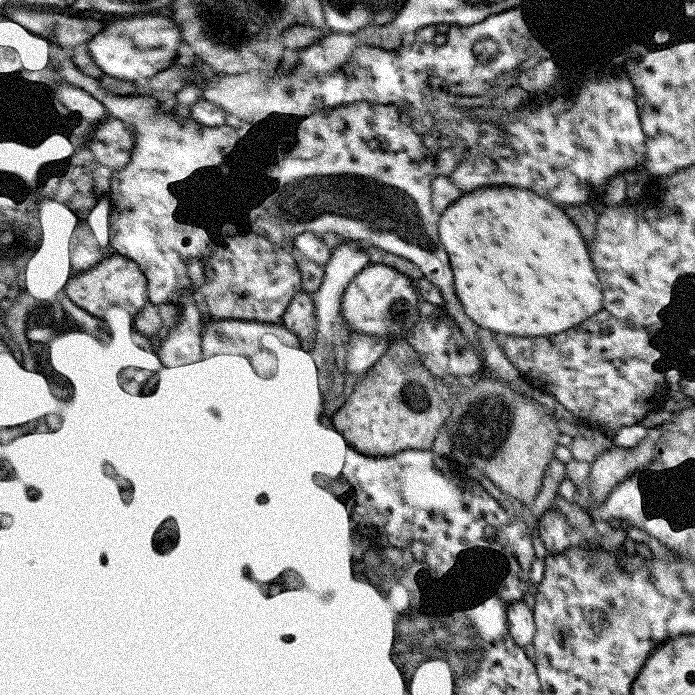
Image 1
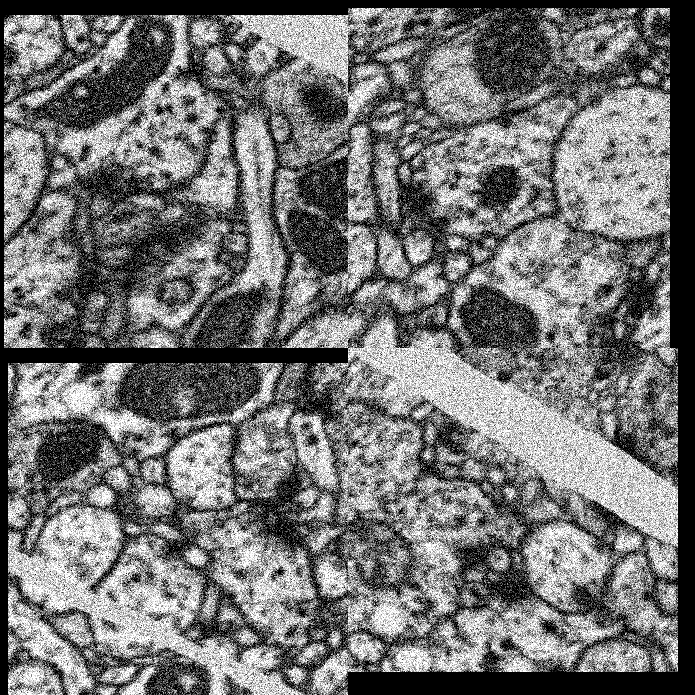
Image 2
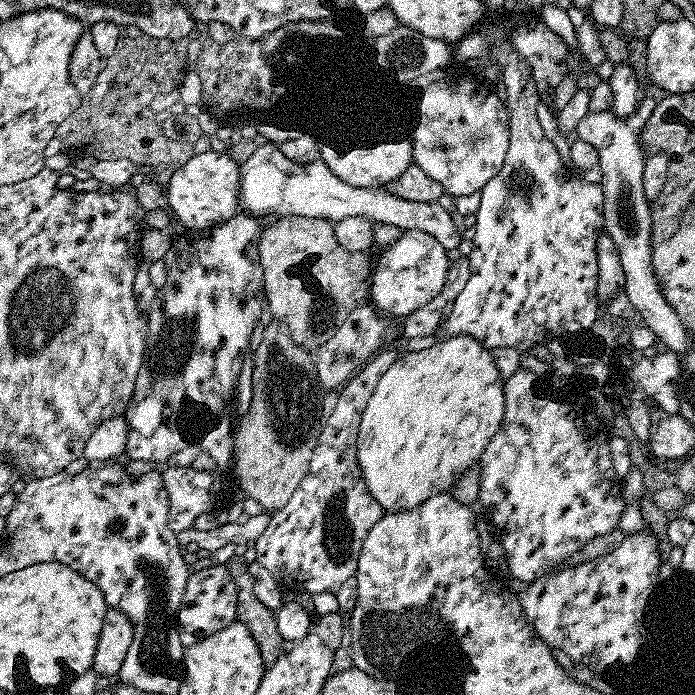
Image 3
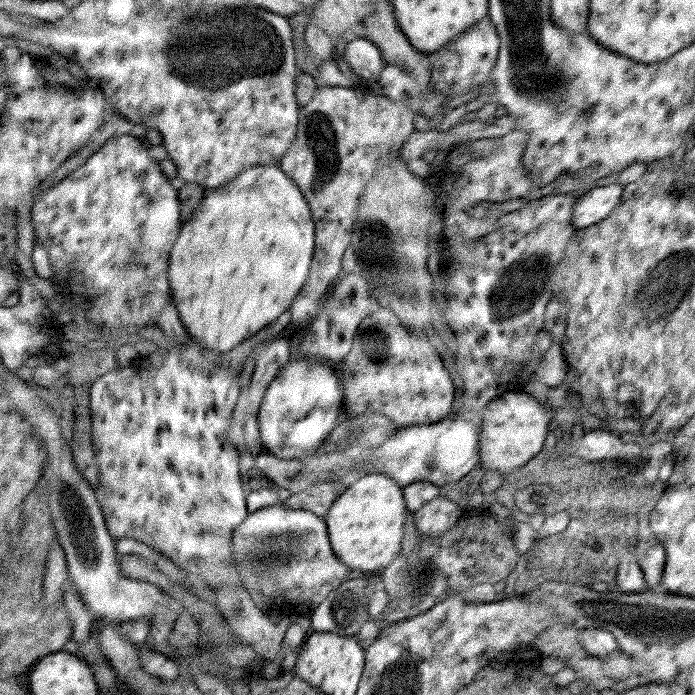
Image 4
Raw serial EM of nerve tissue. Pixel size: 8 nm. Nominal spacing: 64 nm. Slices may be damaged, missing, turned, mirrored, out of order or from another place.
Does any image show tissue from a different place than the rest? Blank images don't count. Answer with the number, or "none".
none

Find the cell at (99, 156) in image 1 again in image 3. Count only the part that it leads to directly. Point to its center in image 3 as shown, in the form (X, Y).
(590, 46)

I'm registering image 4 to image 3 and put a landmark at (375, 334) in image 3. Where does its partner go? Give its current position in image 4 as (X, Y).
(318, 334)

